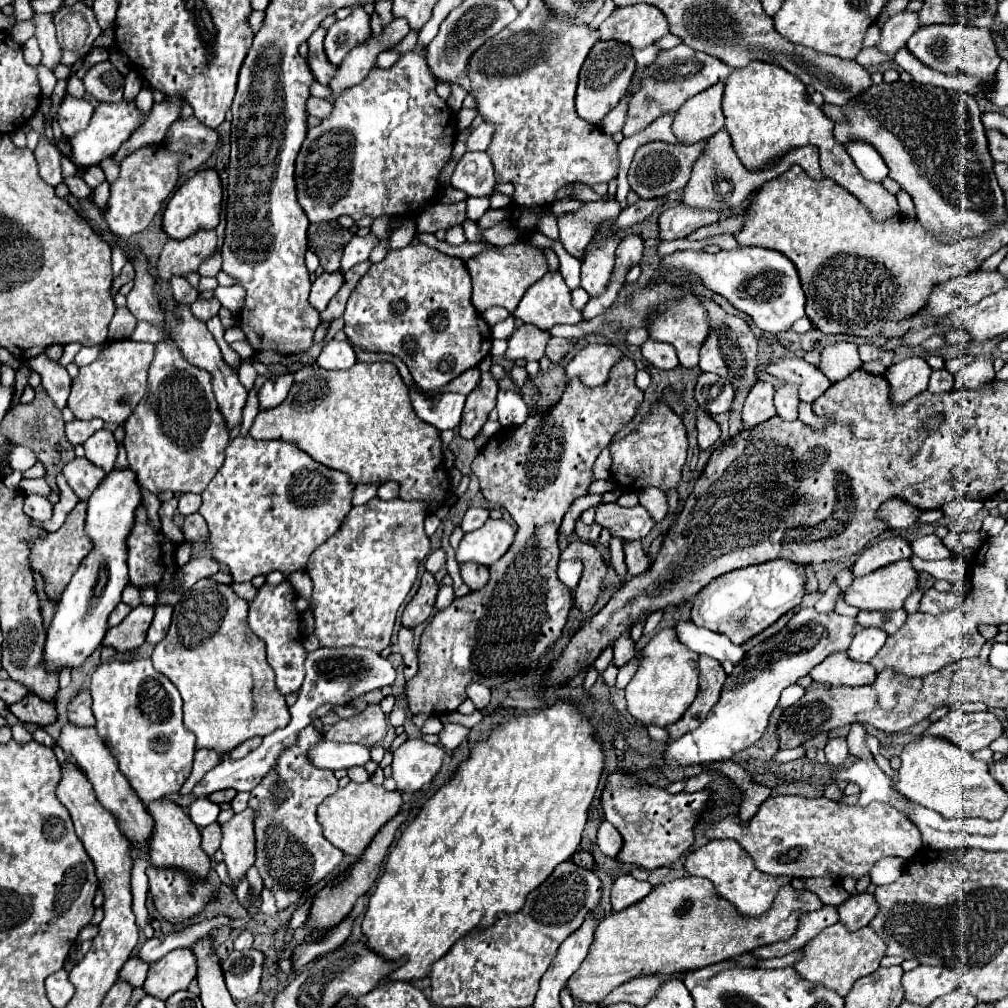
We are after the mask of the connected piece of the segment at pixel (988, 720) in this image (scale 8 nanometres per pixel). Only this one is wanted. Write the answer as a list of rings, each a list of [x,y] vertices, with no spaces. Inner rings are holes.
[[[959,709],[949,711],[943,719],[935,721],[925,733],[949,739],[967,753],[975,753],[979,749],[989,747],[997,737],[1001,737],[1003,725],[1001,719],[991,711],[965,713]]]

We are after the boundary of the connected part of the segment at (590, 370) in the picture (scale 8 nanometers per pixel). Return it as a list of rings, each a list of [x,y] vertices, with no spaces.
[[[591,343],[585,345],[565,367],[565,383],[569,379],[579,379],[587,387],[597,387],[607,381],[609,369],[617,359],[621,359],[621,351],[613,345]]]

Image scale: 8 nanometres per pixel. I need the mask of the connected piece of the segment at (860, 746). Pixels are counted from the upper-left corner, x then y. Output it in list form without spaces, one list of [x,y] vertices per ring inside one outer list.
[[[857,721],[851,725],[850,732],[847,736],[849,753],[864,759],[873,758],[873,755],[865,745],[866,730],[862,723]]]

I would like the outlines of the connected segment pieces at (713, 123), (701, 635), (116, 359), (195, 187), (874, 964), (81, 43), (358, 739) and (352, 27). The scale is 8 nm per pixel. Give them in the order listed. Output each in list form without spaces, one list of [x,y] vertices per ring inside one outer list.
[[[717,83],[681,105],[673,115],[673,133],[679,143],[693,145],[697,141],[705,141],[725,125],[721,97],[723,83]]]
[[[677,621],[673,625],[673,631],[685,647],[689,647],[695,653],[715,657],[721,663],[725,659],[735,663],[735,661],[741,661],[741,657],[745,655],[743,647],[731,643],[729,637],[709,631],[709,629],[703,629],[703,627],[697,627],[693,621]]]
[[[123,339],[111,343],[101,355],[91,363],[79,369],[79,375],[73,379],[71,395],[69,395],[69,409],[77,419],[93,419],[101,417],[103,421],[121,423],[129,417],[133,407],[141,401],[147,387],[147,369],[153,361],[155,345],[151,343],[137,343],[131,339]]]
[[[203,169],[195,173],[187,183],[183,183],[175,191],[171,201],[167,203],[167,209],[163,215],[165,233],[173,239],[185,239],[199,229],[215,229],[219,225],[221,201],[223,201],[223,187],[221,187],[219,173],[215,169]]]
[[[835,923],[821,931],[821,935],[817,935],[809,945],[805,945],[803,953],[805,957],[795,963],[795,971],[803,979],[811,983],[823,983],[825,987],[835,989],[841,997],[845,997],[857,979],[873,973],[879,967],[879,961],[885,955],[885,945],[881,937],[869,927],[849,933],[841,923]]]
[[[83,1],[63,7],[55,15],[55,27],[57,27],[57,41],[63,53],[61,63],[67,67],[85,57],[93,47],[93,41],[101,33],[93,7],[87,7]]]
[[[369,705],[369,709],[353,715],[349,719],[337,721],[327,733],[327,741],[339,743],[361,743],[367,747],[377,745],[387,733],[387,717],[379,705]]]
[[[355,7],[347,19],[337,21],[325,37],[325,53],[329,61],[339,65],[353,47],[365,43],[373,33],[369,23],[371,17],[365,13],[363,7]]]

